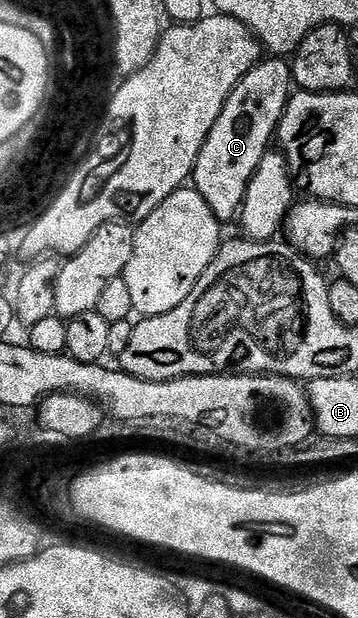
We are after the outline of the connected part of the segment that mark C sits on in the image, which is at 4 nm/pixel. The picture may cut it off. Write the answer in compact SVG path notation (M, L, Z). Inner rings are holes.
M268 57L252 67L234 85L230 97L226 97L222 113L218 113L218 121L214 121L214 129L210 129L190 176L196 194L202 196L221 223L237 218L247 186L263 155L273 146L276 127L293 93L291 62L284 57Z

